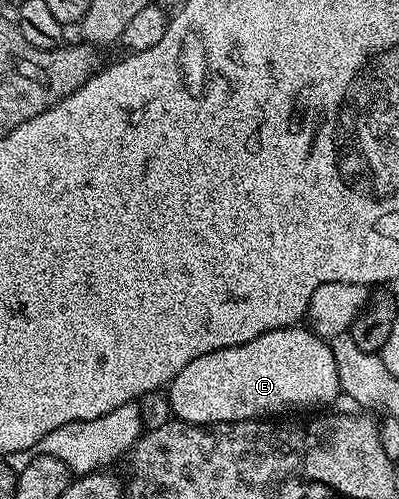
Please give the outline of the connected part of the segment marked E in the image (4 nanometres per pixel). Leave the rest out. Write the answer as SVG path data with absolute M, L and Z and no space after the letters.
M302 325L293 327L281 327L275 331L266 331L260 337L256 337L252 341L248 341L244 345L236 345L228 349L216 349L212 353L204 353L200 357L196 357L196 361L188 361L188 365L184 365L184 369L180 369L180 373L176 373L176 377L168 385L168 398L170 401L170 410L175 420L192 423L195 425L217 425L220 423L240 423L243 421L254 421L259 417L278 417L281 411L298 411L301 407L318 407L314 409L322 409L325 403L330 403L334 398L339 398L340 388L338 385L338 366L332 357L332 349L329 342L322 339L313 331Z

